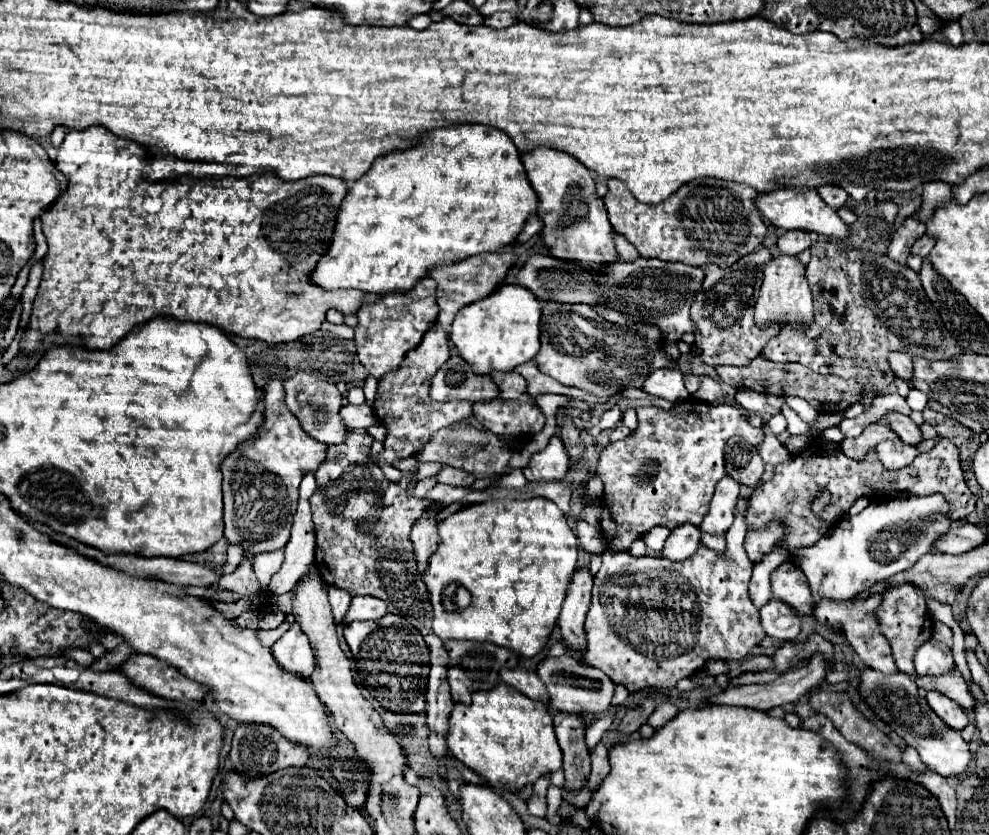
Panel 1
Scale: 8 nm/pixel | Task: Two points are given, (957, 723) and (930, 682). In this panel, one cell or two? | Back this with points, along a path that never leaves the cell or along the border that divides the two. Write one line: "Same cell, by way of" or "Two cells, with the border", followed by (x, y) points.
Two cells, with the border (928, 691), (937, 691), (938, 693), (944, 694), (947, 698), (950, 698), (954, 703), (957, 703), (964, 711), (971, 713)

